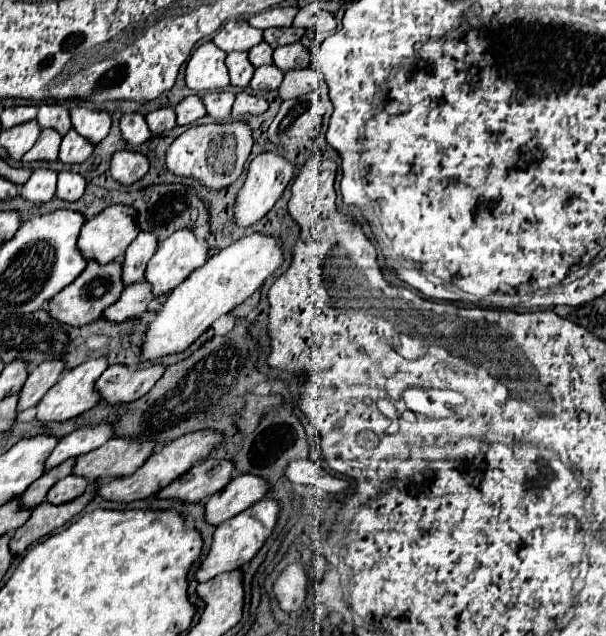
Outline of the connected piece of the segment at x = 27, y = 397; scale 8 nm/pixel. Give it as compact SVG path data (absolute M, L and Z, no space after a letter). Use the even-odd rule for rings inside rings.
M47 361L47 363L41 363L39 367L33 367L29 371L29 377L23 389L19 391L17 415L29 407L35 407L47 393L47 387L51 387L51 383L55 383L55 379L59 379L61 373L63 373L63 363L59 361Z

